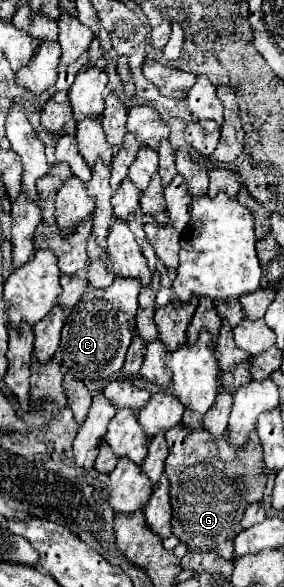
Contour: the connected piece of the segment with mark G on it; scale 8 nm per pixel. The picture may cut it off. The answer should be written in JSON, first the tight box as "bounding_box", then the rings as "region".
{"bounding_box":[165,425,267,559],"region":[[[183,425],[173,427],[165,433],[169,455],[165,459],[165,475],[171,485],[171,507],[173,507],[173,535],[187,545],[187,551],[215,551],[217,555],[223,555],[223,559],[233,559],[233,539],[241,531],[241,517],[245,509],[253,501],[261,501],[267,475],[263,471],[263,457],[261,457],[261,445],[257,439],[257,433],[251,433],[249,443],[235,451],[225,435],[219,439],[213,439],[207,431],[191,431],[185,433]]]}

